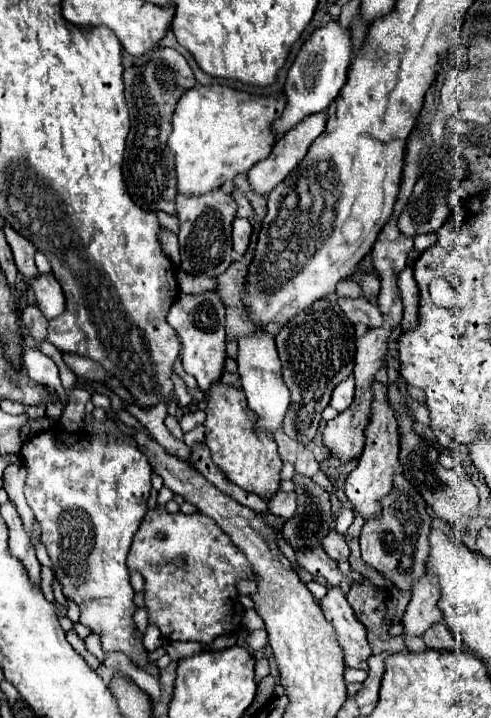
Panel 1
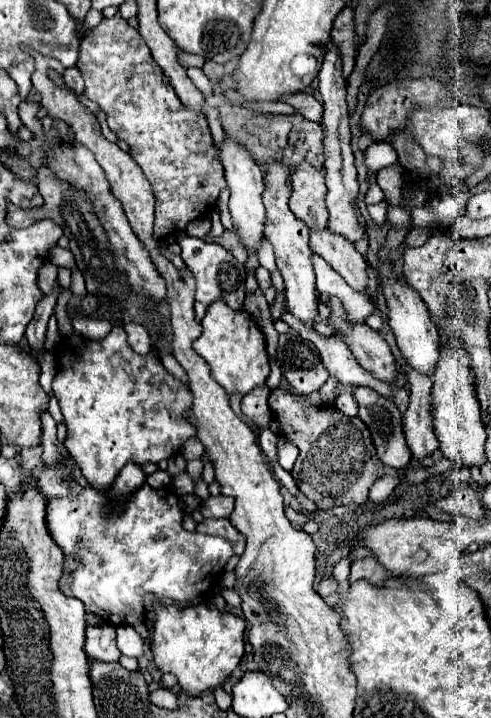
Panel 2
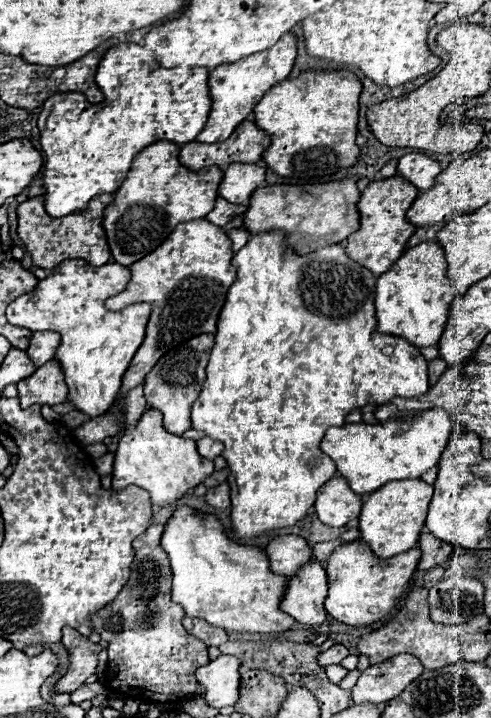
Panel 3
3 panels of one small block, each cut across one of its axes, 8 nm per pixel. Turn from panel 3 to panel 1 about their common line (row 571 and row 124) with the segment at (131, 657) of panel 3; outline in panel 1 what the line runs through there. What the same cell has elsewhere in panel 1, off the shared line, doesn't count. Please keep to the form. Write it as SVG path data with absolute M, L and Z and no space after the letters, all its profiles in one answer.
M158 48L146 66L132 66L124 72L126 84L126 104L130 108L130 134L124 152L124 182L132 200L150 212L162 210L174 214L176 198L176 176L174 176L174 156L166 140L172 132L172 112L180 96L196 84L192 68L186 58L172 48Z

